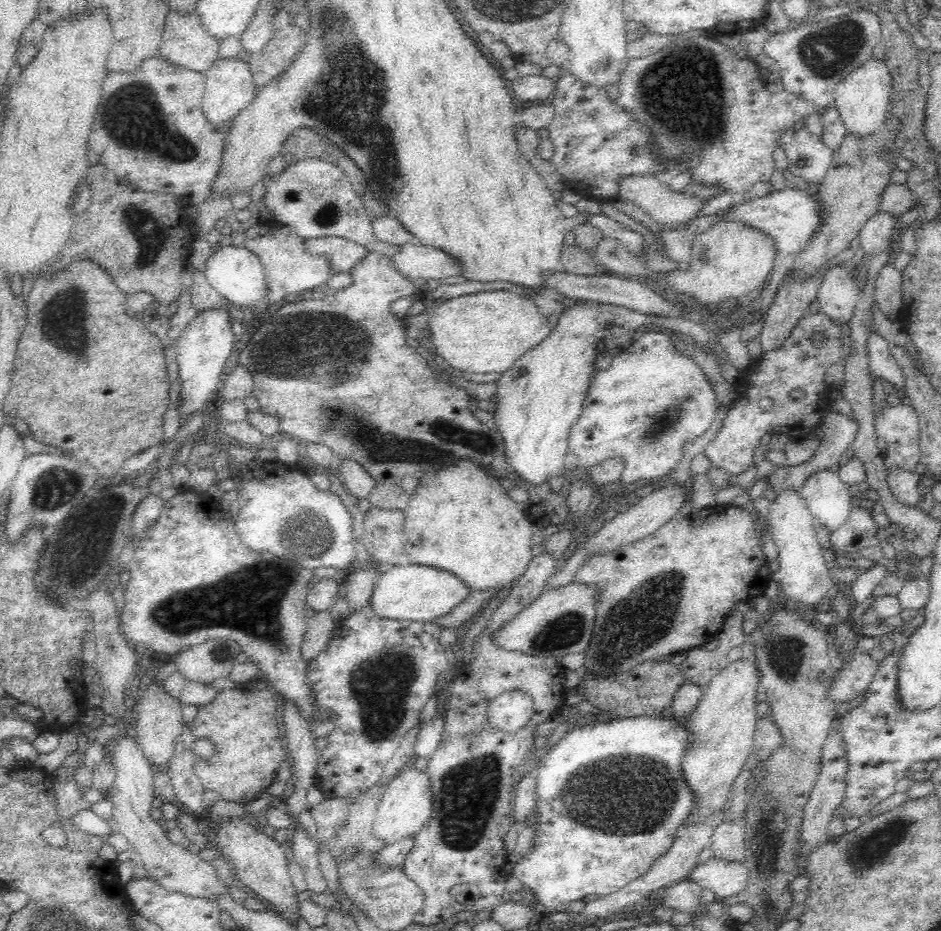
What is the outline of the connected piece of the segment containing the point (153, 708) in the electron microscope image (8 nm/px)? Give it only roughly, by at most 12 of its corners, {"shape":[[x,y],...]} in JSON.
{"shape":[[154,681],[136,706],[137,745],[169,768],[183,730],[181,702]]}

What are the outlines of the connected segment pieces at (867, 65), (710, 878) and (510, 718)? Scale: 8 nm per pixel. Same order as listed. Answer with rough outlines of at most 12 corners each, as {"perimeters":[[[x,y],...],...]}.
{"perimeters":[[[872,57],[837,84],[846,135],[880,130],[891,74]],[[710,857],[688,874],[720,900],[749,883],[745,864]],[[518,690],[491,701],[487,722],[514,734],[535,715],[534,702]]]}

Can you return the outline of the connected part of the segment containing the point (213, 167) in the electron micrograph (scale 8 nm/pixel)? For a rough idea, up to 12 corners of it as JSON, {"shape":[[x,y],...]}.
{"shape":[[160,55],[106,75],[87,142],[146,192],[234,216],[210,193],[227,134],[204,80]]}

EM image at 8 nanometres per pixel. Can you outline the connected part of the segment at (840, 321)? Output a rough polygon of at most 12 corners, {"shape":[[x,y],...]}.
{"shape":[[832,264],[817,293],[838,326],[852,318],[861,292],[855,272]]}

